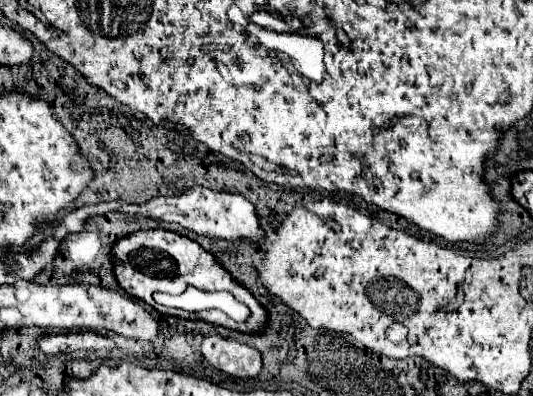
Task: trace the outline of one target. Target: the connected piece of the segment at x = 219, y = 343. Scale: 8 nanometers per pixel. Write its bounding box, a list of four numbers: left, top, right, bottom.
[200,335,262,379]

